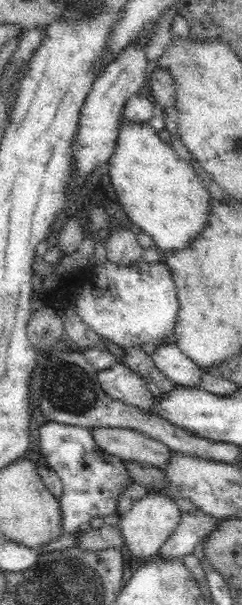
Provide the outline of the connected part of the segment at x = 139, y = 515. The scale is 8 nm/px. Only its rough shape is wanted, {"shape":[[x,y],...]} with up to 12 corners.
{"shape":[[158,492],[118,520],[127,558],[158,555],[181,512]]}

